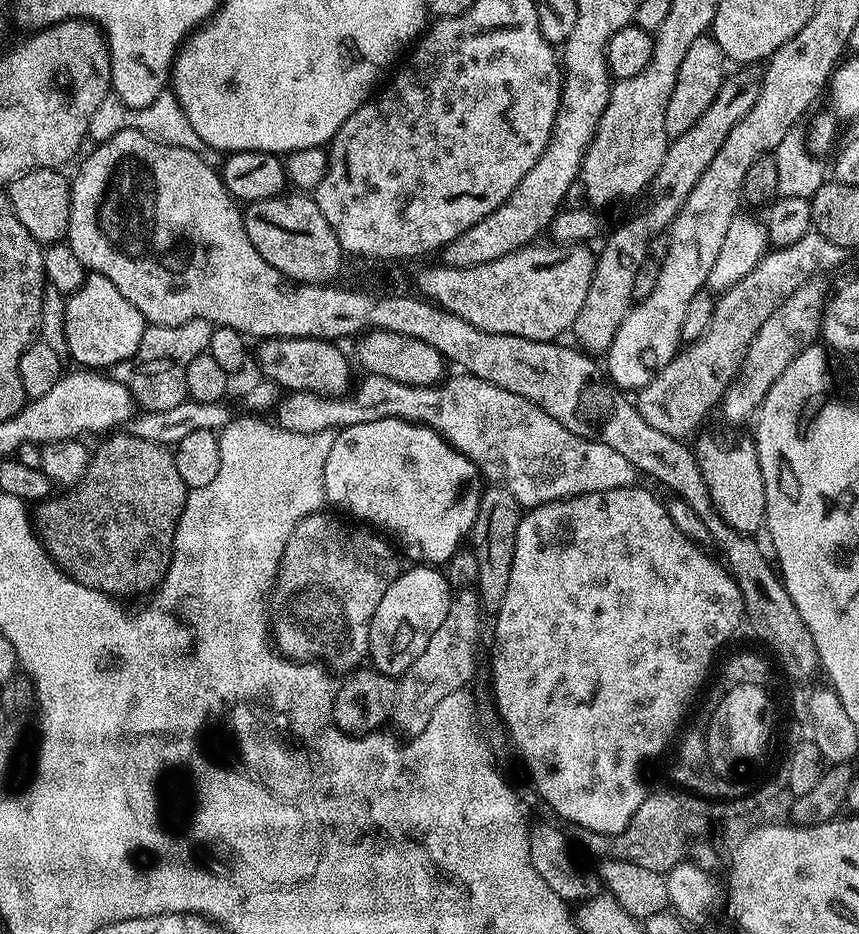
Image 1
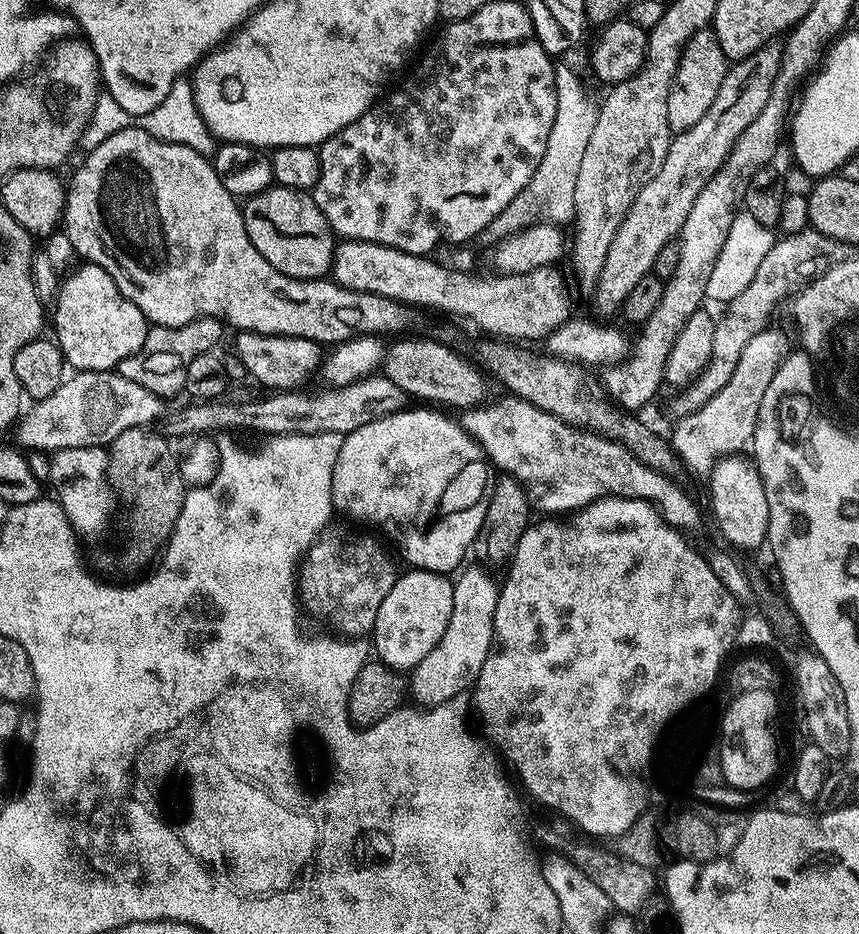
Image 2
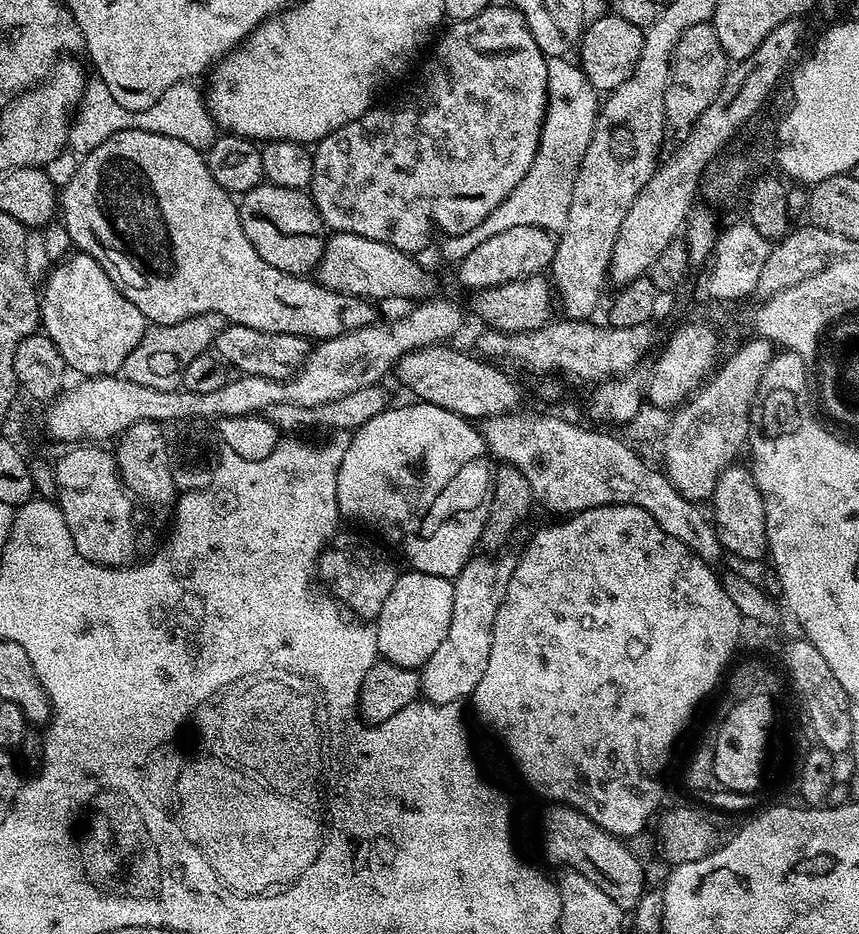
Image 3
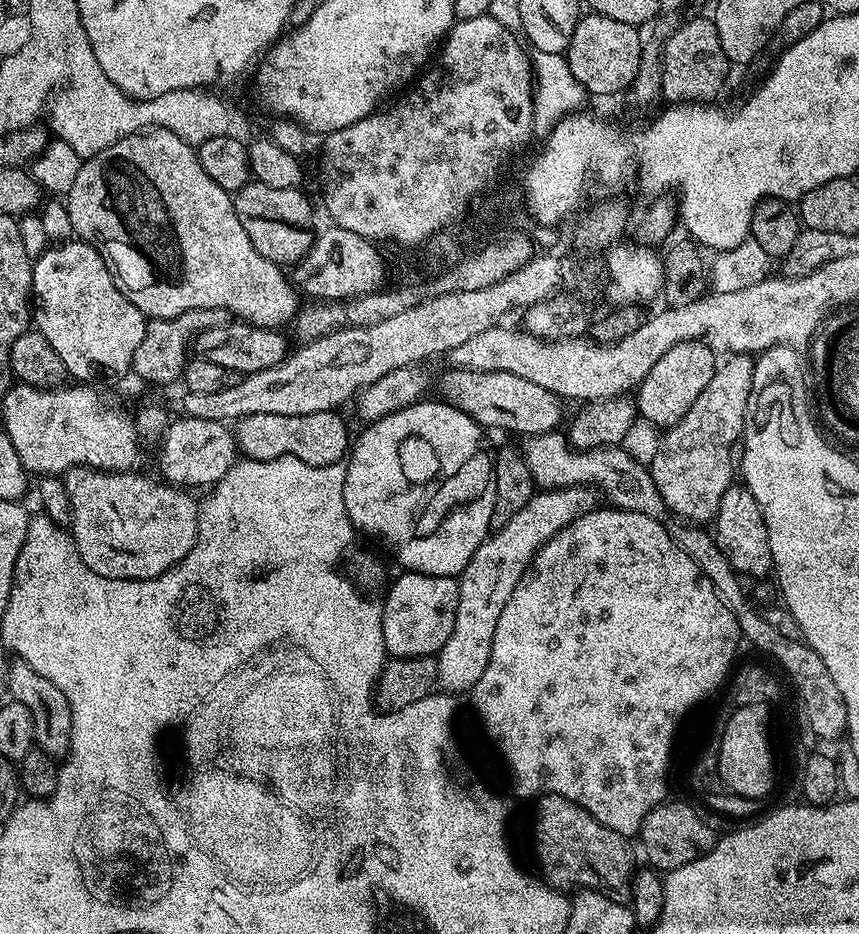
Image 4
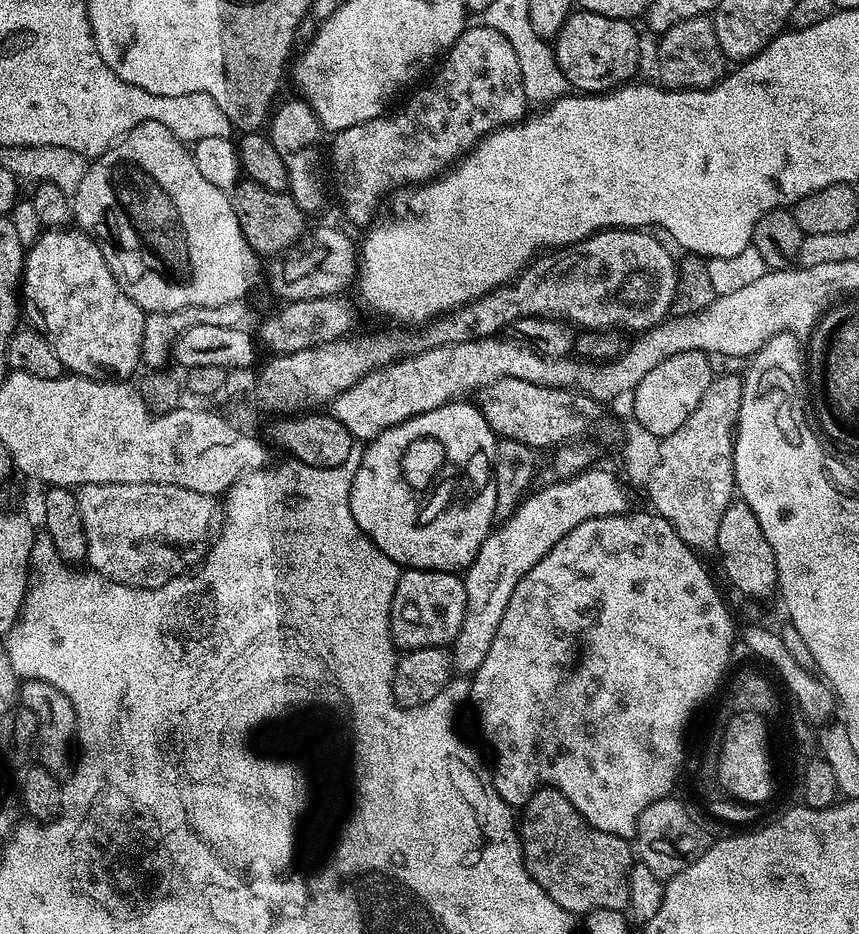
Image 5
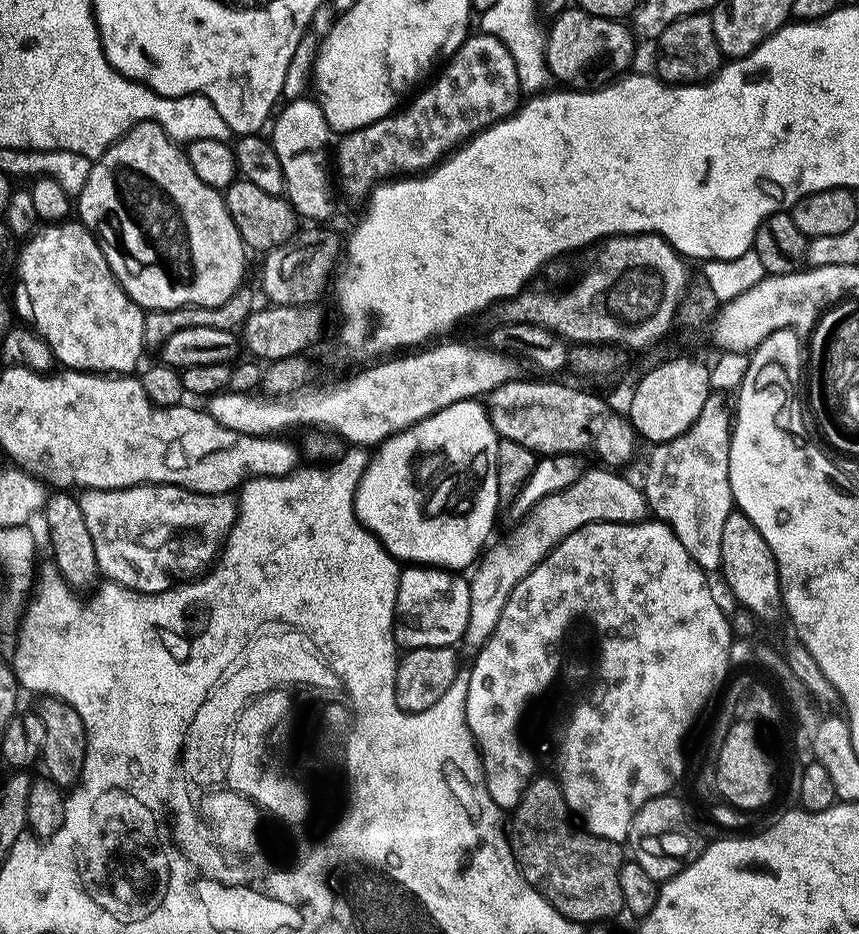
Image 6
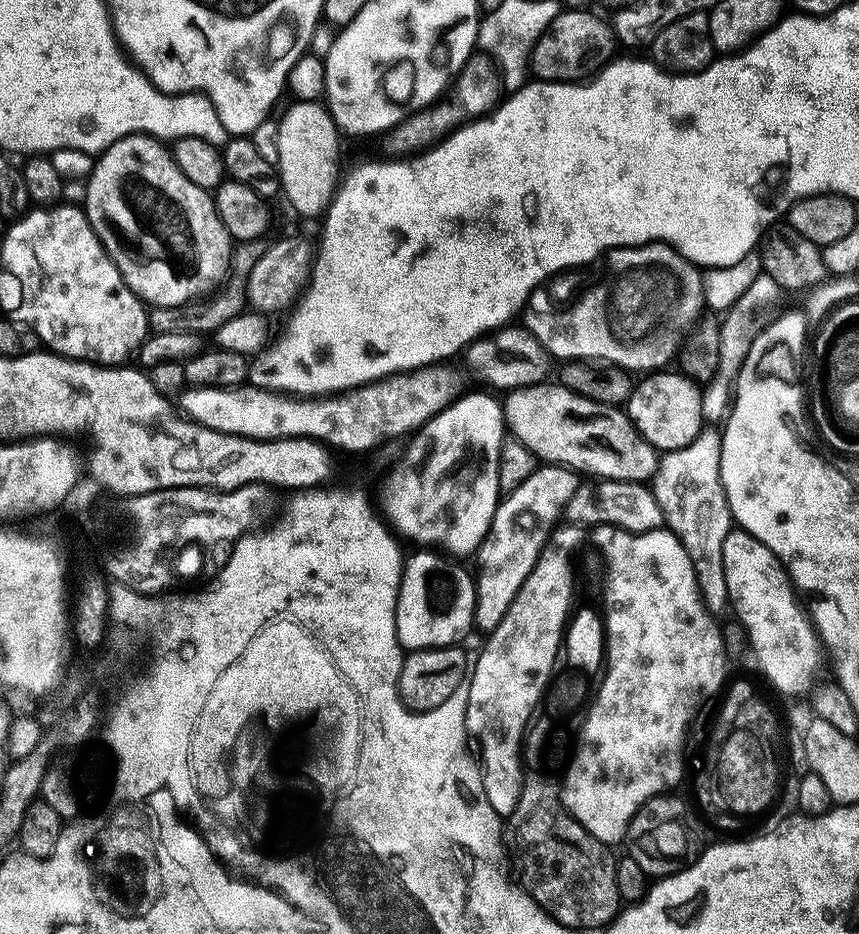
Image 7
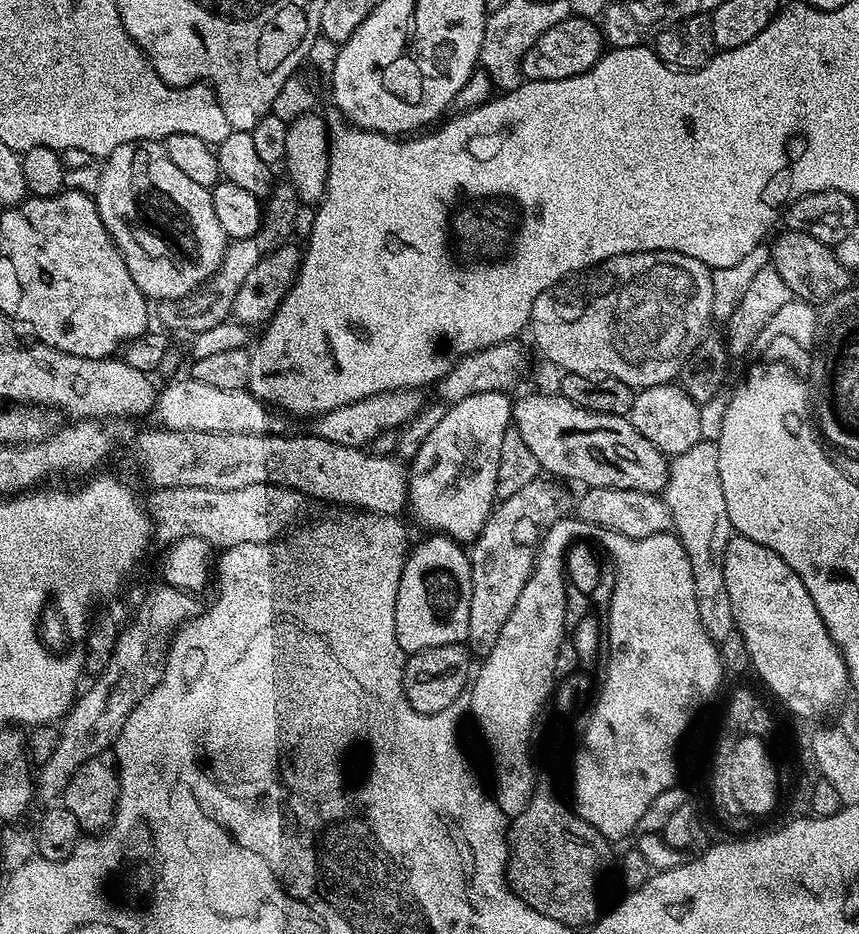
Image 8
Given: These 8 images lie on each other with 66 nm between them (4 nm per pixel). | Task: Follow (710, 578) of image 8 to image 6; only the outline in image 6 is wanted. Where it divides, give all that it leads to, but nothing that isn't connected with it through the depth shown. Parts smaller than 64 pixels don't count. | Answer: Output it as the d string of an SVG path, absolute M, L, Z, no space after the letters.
M710 398L706 406L702 406L702 414L678 438L667 440L665 444L655 445L648 456L648 469L644 472L642 487L648 503L649 513L668 529L686 546L686 554L694 558L694 562L703 572L716 574L720 572L722 562L722 526L726 526L726 518L734 510L732 491L730 490L730 442L732 441L733 417L730 408L724 404L716 404Z

